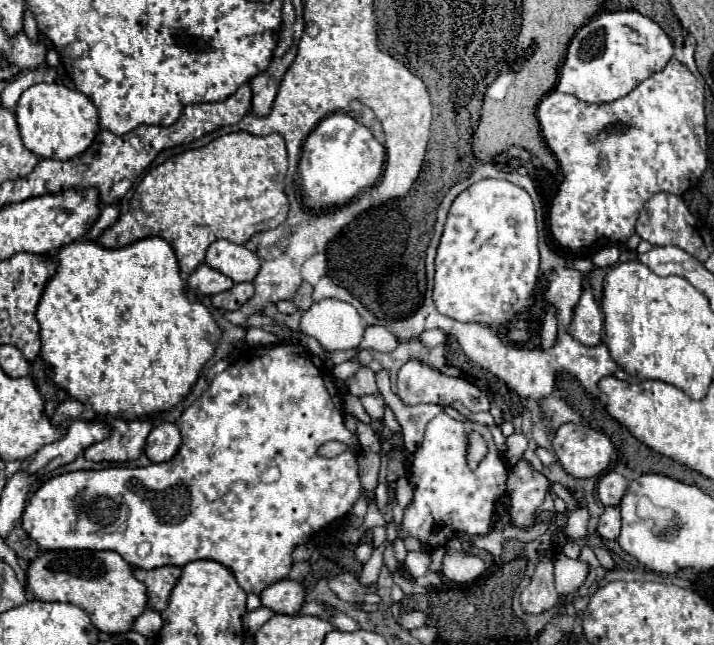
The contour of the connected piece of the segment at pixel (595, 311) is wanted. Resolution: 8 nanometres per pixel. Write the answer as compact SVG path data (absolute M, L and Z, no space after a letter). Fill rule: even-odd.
M586 287L580 301L574 307L570 333L588 347L596 347L602 343L604 335L604 315L602 309L594 297L592 287Z

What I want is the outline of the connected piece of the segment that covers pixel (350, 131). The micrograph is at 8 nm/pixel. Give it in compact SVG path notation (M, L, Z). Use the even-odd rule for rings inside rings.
M332 113L322 119L306 137L300 157L300 187L308 209L324 209L350 203L358 191L372 185L384 165L384 147L372 133L348 113Z

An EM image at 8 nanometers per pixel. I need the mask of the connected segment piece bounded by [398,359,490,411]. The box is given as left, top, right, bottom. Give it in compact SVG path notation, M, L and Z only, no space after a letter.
M410 359L400 367L400 371L398 371L398 397L408 405L418 405L418 403L448 405L452 401L460 401L470 411L488 411L490 409L490 401L488 401L486 393L482 393L478 387L474 387L466 379L448 377L422 359Z

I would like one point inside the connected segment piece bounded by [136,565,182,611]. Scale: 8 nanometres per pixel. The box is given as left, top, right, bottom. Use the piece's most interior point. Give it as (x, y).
(160, 582)

